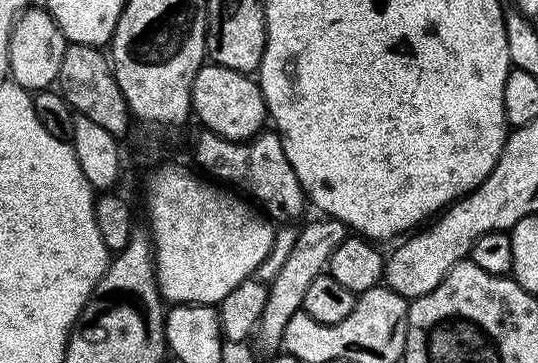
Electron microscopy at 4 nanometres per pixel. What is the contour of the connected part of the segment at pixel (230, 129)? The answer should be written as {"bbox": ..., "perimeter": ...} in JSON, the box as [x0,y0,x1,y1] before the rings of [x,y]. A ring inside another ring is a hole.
{"bbox":[191,61,267,141],"perimeter":[[[212,61],[206,62],[199,73],[195,73],[191,85],[191,111],[195,119],[197,115],[204,130],[231,141],[243,141],[260,135],[267,123],[265,98],[256,78],[252,74],[227,69]]]}

